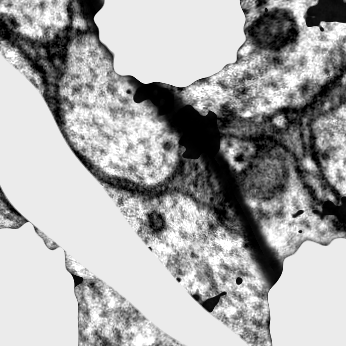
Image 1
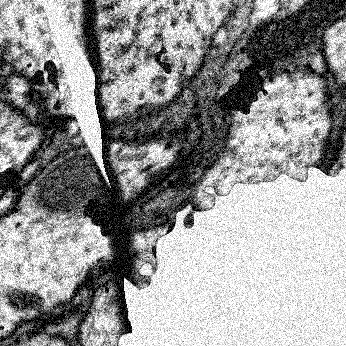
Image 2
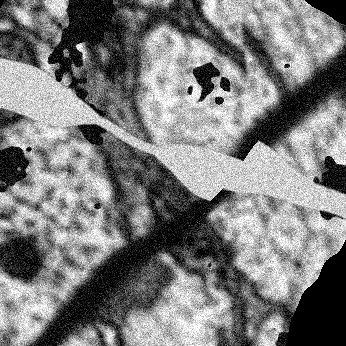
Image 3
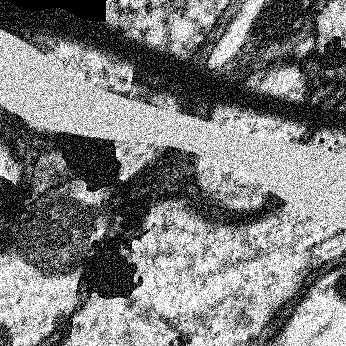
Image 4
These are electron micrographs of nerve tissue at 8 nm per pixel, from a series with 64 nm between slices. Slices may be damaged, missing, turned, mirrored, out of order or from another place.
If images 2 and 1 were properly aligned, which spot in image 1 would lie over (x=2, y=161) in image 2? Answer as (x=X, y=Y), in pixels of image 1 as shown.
(x=342, y=151)

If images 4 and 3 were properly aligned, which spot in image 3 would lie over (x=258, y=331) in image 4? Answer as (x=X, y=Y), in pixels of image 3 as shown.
(x=337, y=98)

